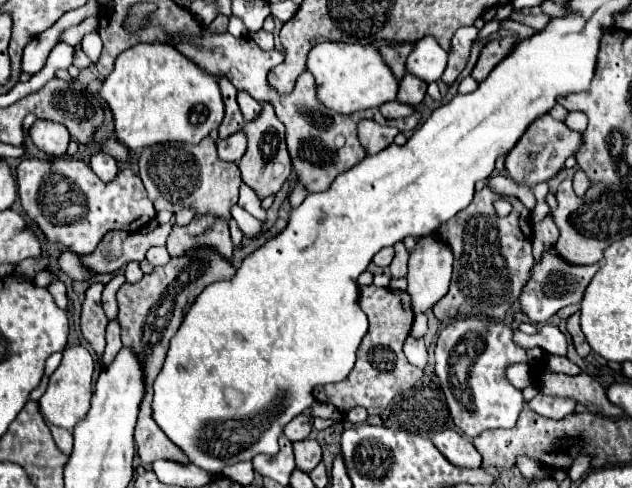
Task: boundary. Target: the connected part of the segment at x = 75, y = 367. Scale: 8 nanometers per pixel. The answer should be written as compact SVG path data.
M77 345L77 347L65 347L63 349L61 365L49 377L47 391L39 399L43 415L53 425L71 431L75 427L75 423L79 423L79 419L85 417L85 411L89 411L89 401L91 401L91 395L93 395L93 369L95 369L95 361L85 347Z

